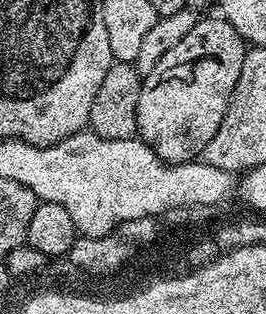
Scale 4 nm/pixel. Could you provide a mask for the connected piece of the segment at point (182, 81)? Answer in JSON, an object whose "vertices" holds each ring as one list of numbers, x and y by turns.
{"vertices":[[215,17,215,19,199,18,198,23,192,25,192,33,187,33,178,44,172,45,172,49,168,49,168,53,164,53,164,57,160,57,160,61,156,61,156,65,143,78,140,101,136,105,137,138,151,147,163,163,189,163,197,160,201,156,202,150,208,145,208,141,212,141,212,137,216,137,216,129,220,129,220,121,224,121,226,111,230,107,230,94,236,89,236,81,240,81,240,69,244,69,244,57,247,50,246,40,240,37,240,33,236,33,236,29,232,29,232,25,227,19,221,17]]}

